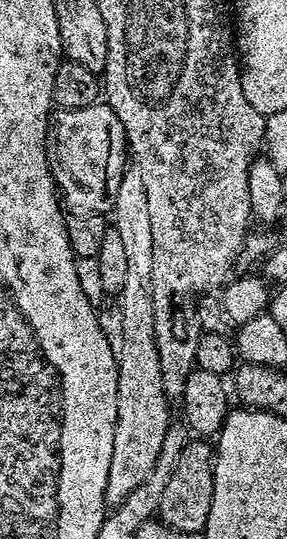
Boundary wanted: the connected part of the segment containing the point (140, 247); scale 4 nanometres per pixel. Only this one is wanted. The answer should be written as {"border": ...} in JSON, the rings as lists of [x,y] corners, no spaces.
{"border":[[[128,167],[123,171],[121,187],[117,187],[115,206],[109,214],[113,222],[113,232],[121,235],[127,253],[129,271],[125,287],[117,294],[117,307],[121,311],[121,344],[117,349],[117,423],[113,431],[113,459],[109,459],[109,479],[105,483],[105,502],[118,507],[153,471],[161,455],[161,443],[165,441],[165,431],[172,424],[169,398],[165,383],[161,379],[161,359],[157,357],[157,339],[153,335],[153,230],[149,220],[149,198],[145,196],[145,182],[141,171]]]}

